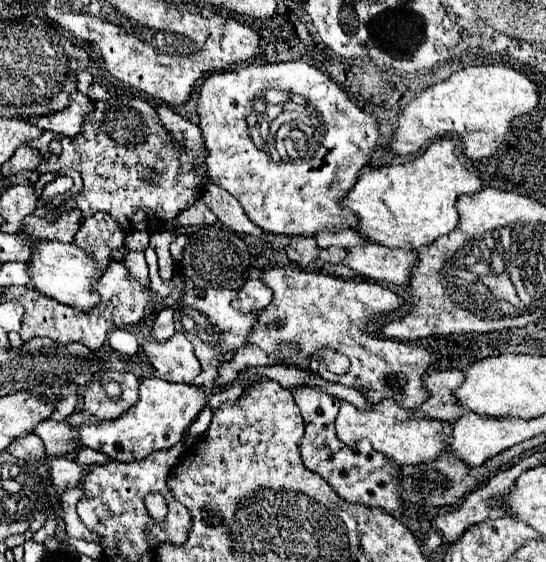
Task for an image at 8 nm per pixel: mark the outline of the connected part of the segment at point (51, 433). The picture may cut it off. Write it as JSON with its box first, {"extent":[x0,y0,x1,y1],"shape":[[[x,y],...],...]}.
{"extent":[35,417,77,457],"shape":[[[51,417],[41,421],[35,429],[35,435],[41,437],[43,445],[45,445],[45,453],[47,457],[59,457],[65,453],[75,453],[77,451],[77,443],[75,437],[71,433],[71,427],[65,421],[53,421]]]}

